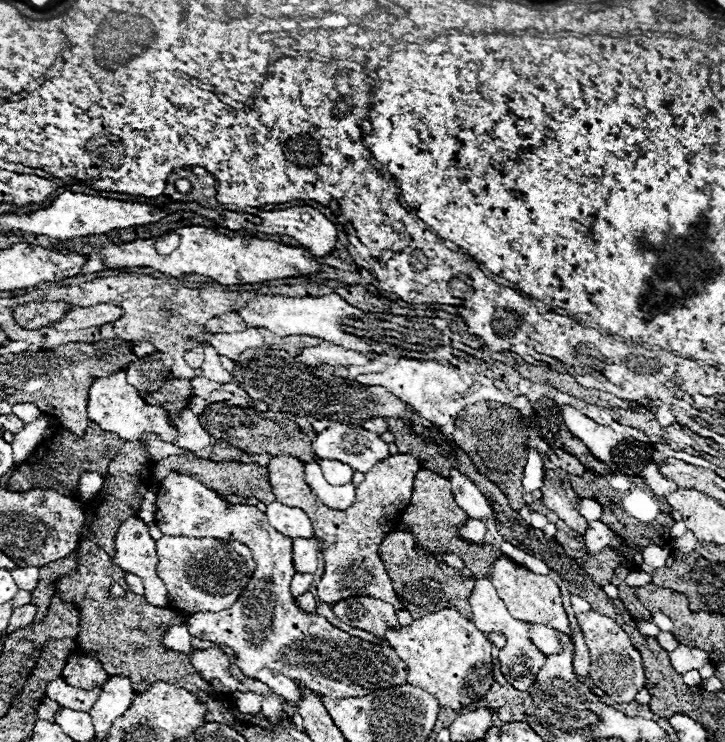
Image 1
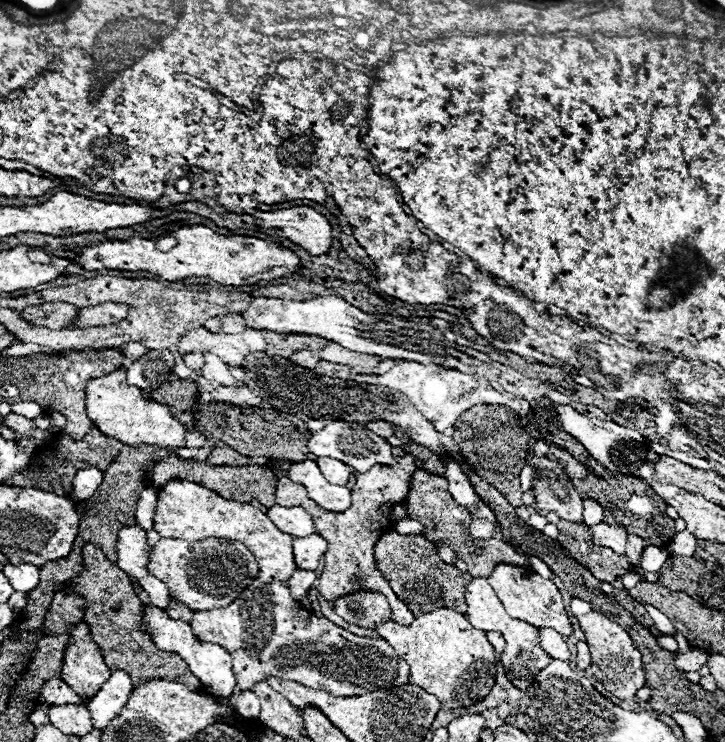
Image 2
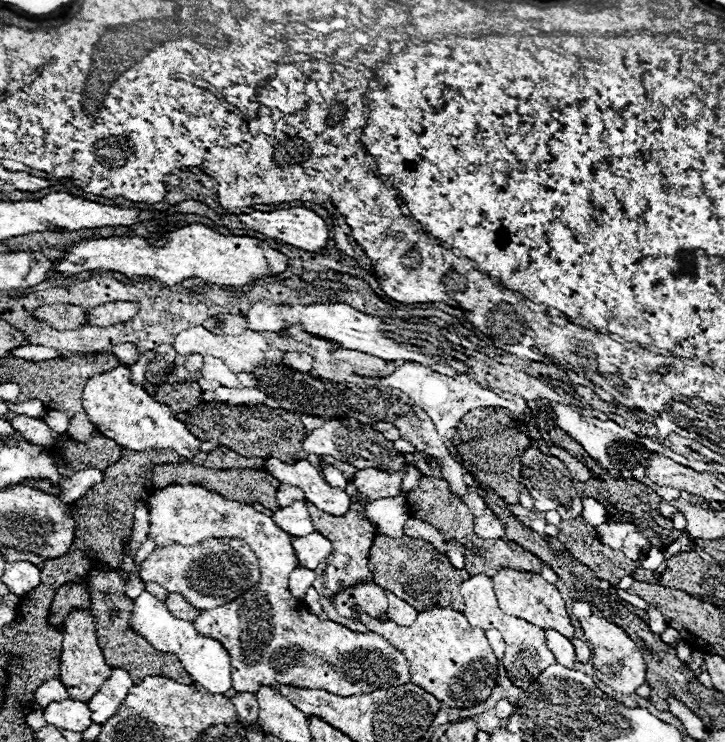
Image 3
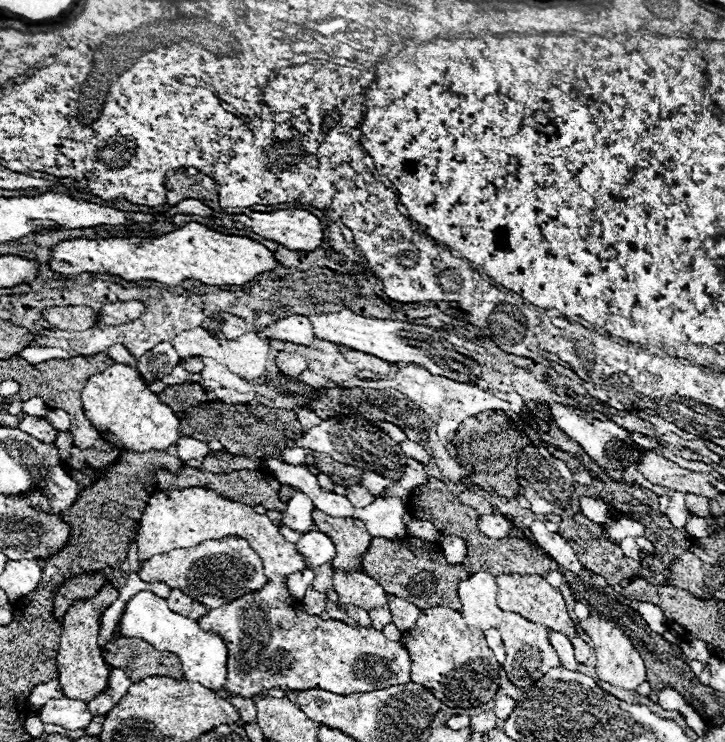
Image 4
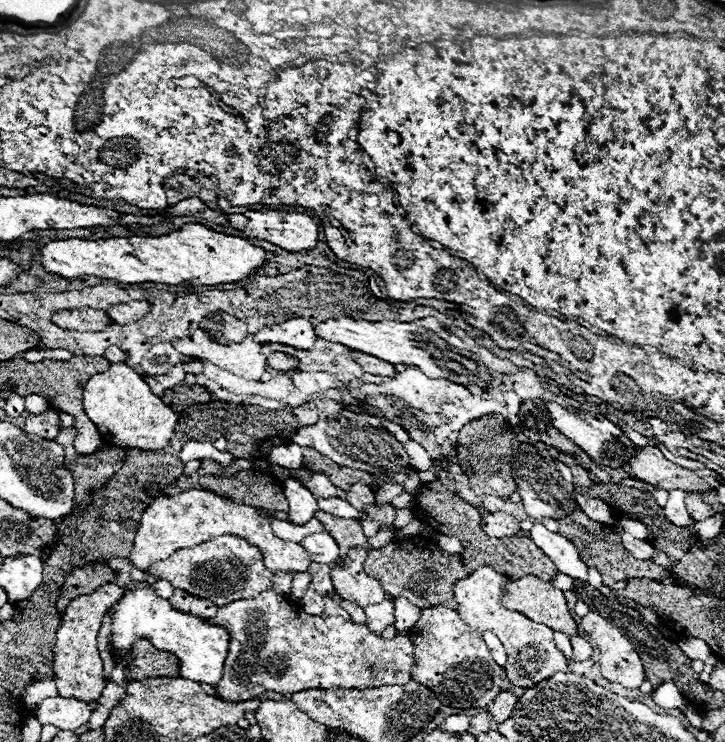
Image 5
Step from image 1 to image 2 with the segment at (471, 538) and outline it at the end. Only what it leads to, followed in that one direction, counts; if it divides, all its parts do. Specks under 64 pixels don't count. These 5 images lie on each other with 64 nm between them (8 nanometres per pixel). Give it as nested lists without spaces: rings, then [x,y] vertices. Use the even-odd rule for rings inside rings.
[[[474,518],[472,520],[472,524],[470,524],[470,534],[474,536],[474,538],[480,538],[480,540],[488,540],[488,538],[492,538],[494,536],[494,532],[498,532],[500,530],[500,526],[498,526],[498,522],[488,522],[488,520],[480,520],[480,518]]]

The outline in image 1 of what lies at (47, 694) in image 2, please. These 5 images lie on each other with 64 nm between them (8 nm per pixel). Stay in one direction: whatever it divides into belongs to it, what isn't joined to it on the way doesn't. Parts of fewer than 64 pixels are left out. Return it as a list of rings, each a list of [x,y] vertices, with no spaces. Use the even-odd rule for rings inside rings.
[[[60,678],[50,682],[46,688],[46,696],[52,698],[54,702],[60,702],[64,708],[74,708],[74,710],[90,710],[92,704],[96,702],[100,694],[100,686],[92,688],[92,690],[76,690],[68,684],[64,684]]]

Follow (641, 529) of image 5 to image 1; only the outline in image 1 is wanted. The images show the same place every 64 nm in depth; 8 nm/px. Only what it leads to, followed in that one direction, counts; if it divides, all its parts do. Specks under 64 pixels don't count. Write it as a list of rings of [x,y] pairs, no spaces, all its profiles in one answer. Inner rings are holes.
[[[600,520],[590,522],[590,528],[584,534],[584,540],[586,540],[586,550],[590,550],[590,552],[600,552],[600,548],[606,548],[606,546],[610,546],[618,552],[626,550],[624,540],[614,530],[610,530],[606,524],[602,524]]]

